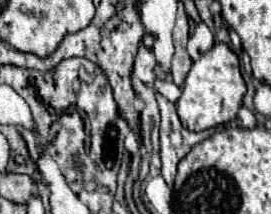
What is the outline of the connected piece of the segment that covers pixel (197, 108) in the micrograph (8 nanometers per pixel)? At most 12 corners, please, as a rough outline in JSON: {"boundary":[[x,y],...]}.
{"boundary":[[227,44],[193,62],[177,100],[191,132],[235,120],[245,82]]}

